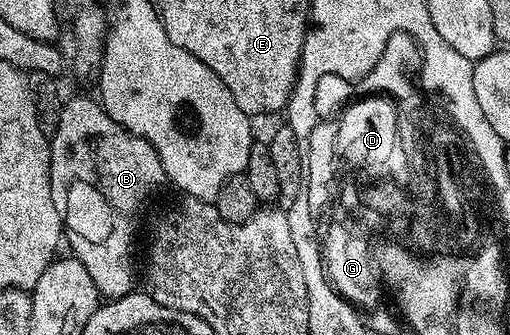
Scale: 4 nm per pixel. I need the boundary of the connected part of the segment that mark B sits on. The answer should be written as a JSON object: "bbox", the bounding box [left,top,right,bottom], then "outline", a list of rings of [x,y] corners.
{"bbox":[50,96,165,299],"outline":[[[95,96],[92,97],[72,97],[63,102],[60,106],[60,118],[58,127],[50,135],[50,195],[54,195],[54,207],[58,207],[58,215],[64,221],[64,237],[72,244],[71,252],[80,260],[82,267],[90,271],[90,279],[94,279],[94,287],[98,287],[101,298],[115,299],[125,297],[127,293],[133,292],[132,285],[132,244],[136,241],[136,216],[140,213],[140,204],[159,187],[165,184],[164,168],[162,159],[158,159],[158,151],[149,141],[126,131],[104,110],[103,105]]]}

